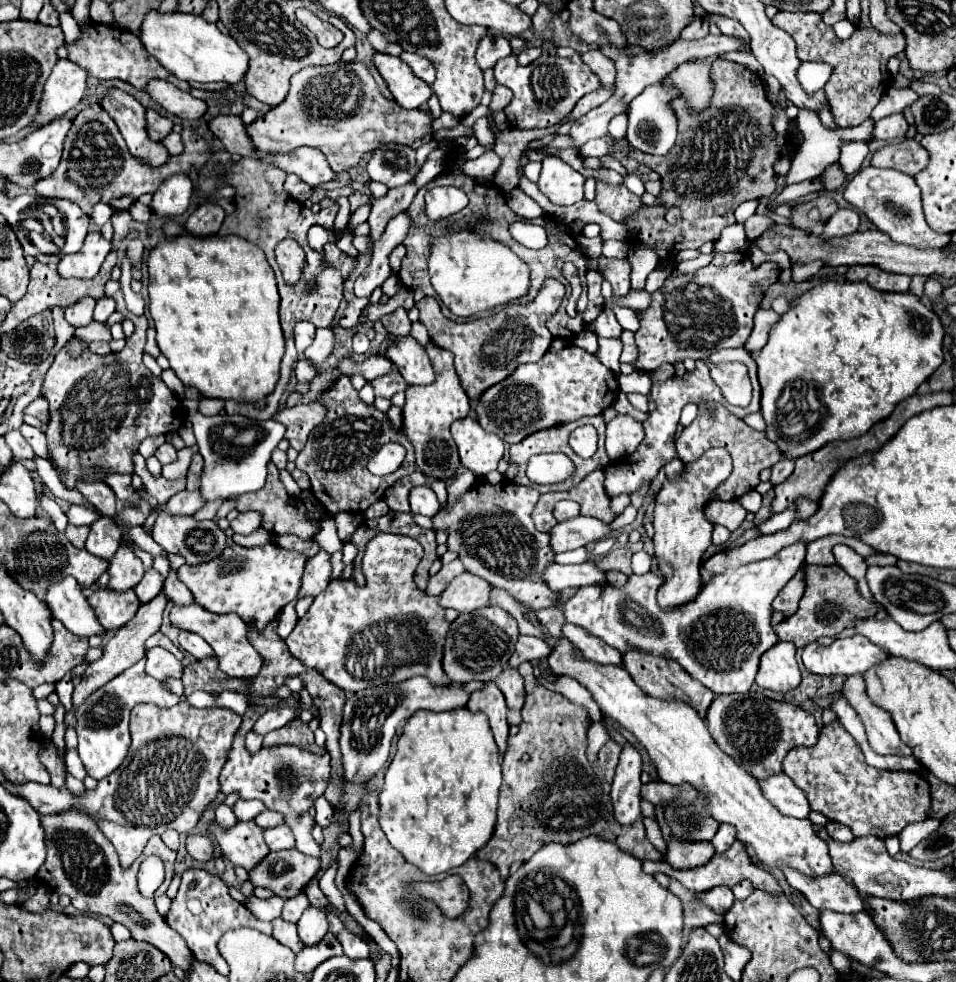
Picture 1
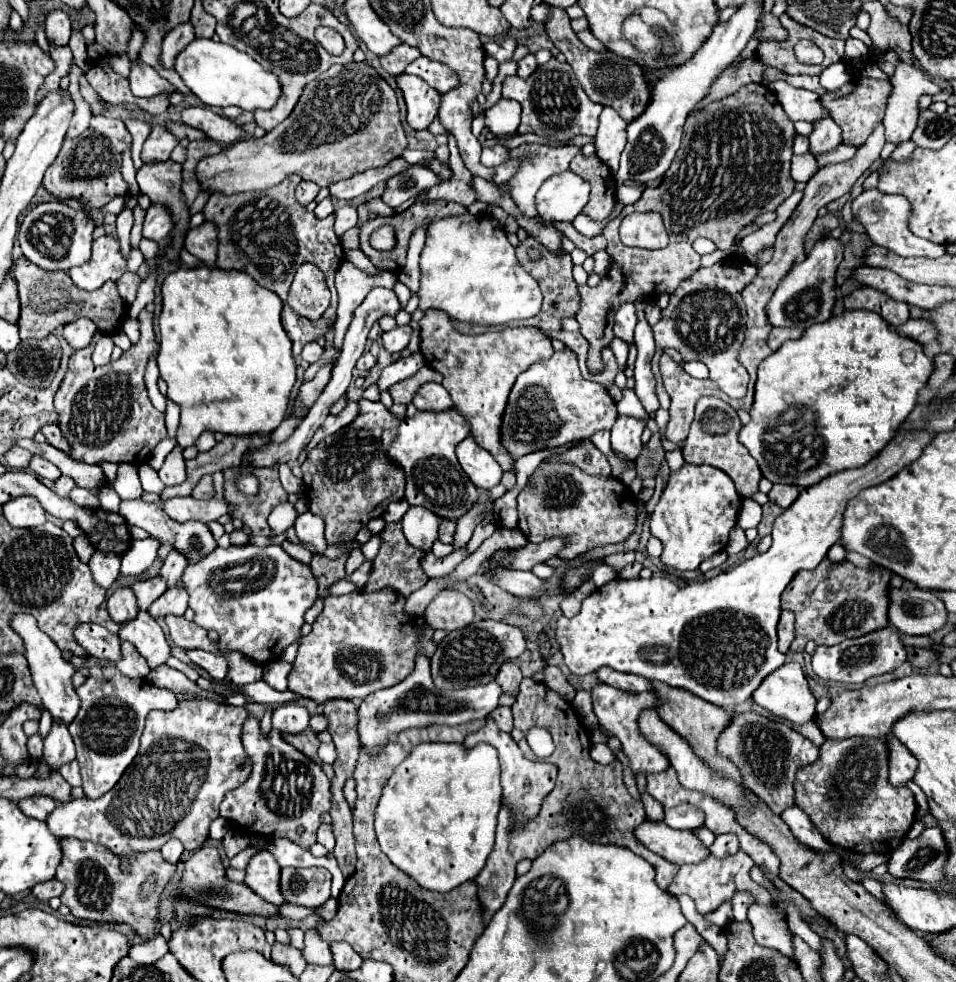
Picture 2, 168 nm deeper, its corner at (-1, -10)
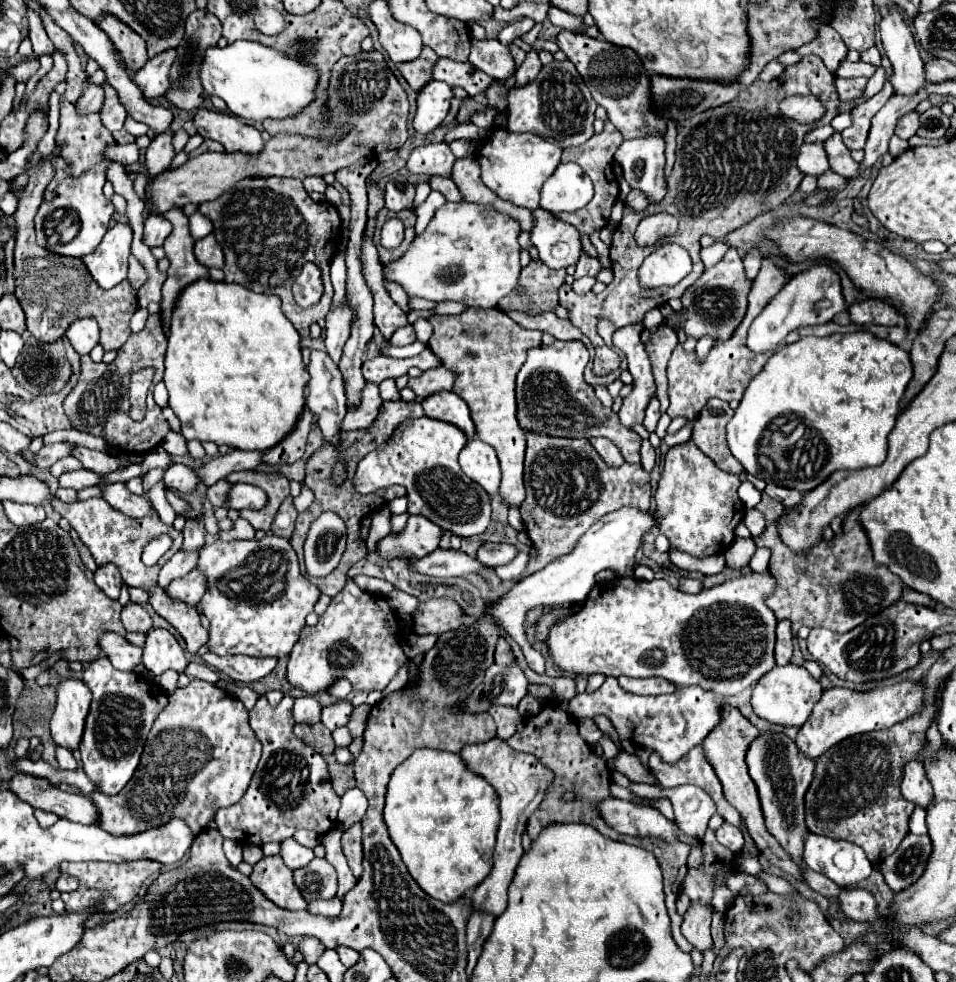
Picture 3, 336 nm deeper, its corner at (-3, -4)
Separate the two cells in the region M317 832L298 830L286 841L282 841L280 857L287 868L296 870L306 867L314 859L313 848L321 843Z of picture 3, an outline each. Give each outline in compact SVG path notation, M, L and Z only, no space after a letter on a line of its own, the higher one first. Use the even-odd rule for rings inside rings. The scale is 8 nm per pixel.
M298 830L292 835L293 839L305 847L313 849L321 843L321 838L317 832L312 832L310 830Z
M293 836L282 841L280 857L289 869L296 870L306 867L314 859L313 854L313 849L300 845L293 839Z

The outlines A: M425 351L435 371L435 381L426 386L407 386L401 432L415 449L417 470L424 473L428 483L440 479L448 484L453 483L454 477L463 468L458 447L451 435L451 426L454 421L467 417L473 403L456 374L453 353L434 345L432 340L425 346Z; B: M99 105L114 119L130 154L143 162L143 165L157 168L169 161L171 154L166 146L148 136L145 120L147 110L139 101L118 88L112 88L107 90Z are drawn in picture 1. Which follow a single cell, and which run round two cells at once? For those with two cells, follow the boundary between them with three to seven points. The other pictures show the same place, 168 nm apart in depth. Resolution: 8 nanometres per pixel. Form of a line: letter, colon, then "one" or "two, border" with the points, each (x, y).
A: one
B: one

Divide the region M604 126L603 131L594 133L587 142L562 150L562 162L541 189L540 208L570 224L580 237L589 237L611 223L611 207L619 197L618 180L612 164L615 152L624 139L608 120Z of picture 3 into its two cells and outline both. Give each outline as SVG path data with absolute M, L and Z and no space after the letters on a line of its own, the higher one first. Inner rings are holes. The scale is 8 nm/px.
M608 120L604 123L604 126L603 131L594 133L587 142L562 150L562 163L572 162L579 165L580 169L583 169L583 172L591 179L592 185L594 185L594 196L586 207L575 212L554 214L557 219L575 228L580 237L589 237L595 232L600 232L603 227L611 223L609 216L611 215L611 207L613 207L619 197L618 180L616 180L613 173L612 164L615 152L624 139L618 129L615 128L615 125L612 125Z
M560 163L545 181L540 194L540 208L552 214L575 212L588 205L594 196L589 176L575 163Z

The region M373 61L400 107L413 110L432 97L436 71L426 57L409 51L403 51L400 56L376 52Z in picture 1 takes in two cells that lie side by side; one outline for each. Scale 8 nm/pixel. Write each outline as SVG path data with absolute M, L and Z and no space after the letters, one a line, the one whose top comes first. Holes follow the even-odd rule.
M403 51L399 59L408 64L417 77L420 77L420 79L424 80L428 85L433 85L433 81L436 80L436 71L429 59L409 51Z
M376 52L373 61L400 107L413 110L422 107L432 97L432 86L417 77L399 56Z

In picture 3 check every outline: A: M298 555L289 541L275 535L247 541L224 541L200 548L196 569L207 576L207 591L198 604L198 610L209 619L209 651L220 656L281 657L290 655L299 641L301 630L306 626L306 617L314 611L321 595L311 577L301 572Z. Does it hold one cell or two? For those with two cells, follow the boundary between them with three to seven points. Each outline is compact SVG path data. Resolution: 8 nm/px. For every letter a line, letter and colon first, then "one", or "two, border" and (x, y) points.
A: one

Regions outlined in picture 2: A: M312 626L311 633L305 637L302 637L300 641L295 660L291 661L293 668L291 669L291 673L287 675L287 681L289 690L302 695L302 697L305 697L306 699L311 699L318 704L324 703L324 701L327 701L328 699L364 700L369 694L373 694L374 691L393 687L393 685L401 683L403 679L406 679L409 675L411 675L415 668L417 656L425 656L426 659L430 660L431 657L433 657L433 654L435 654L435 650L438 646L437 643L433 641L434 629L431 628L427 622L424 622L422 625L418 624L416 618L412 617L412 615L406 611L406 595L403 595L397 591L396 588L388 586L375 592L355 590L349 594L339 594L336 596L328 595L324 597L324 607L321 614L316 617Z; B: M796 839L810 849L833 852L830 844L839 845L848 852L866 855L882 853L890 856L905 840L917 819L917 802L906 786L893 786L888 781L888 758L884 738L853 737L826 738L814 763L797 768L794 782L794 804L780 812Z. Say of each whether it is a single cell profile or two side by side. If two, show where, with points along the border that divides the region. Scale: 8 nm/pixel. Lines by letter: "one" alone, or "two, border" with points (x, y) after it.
A: one
B: two, border (794, 804), (808, 816), (813, 826), (830, 843)

